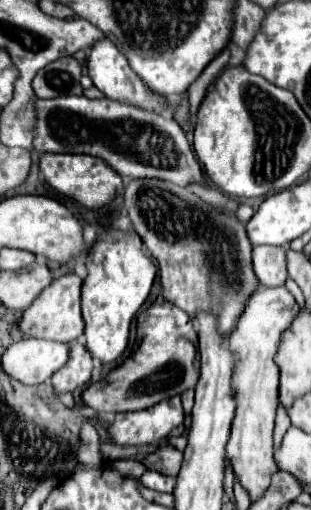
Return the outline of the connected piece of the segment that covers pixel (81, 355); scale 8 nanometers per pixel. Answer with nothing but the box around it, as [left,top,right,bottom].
[52,345,92,395]

